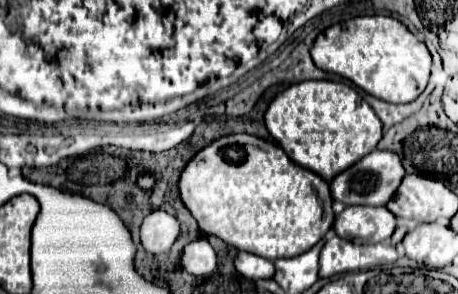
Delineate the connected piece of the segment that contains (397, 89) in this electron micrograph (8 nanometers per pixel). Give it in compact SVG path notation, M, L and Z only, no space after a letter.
M354 17L322 31L312 47L312 59L322 71L350 79L366 93L388 103L410 103L428 85L432 55L404 23L394 17Z

